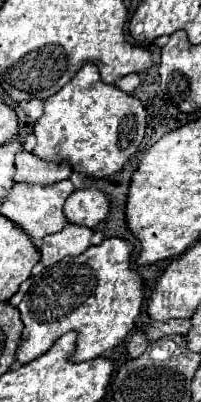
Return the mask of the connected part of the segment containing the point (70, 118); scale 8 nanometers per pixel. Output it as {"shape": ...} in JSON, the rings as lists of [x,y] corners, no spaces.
{"shape":[[[85,64],[73,80],[45,100],[43,116],[33,126],[37,138],[33,154],[45,162],[69,162],[73,172],[95,180],[107,178],[119,172],[137,152],[145,134],[145,116],[145,108],[135,96],[111,84],[101,84],[95,64]]]}

